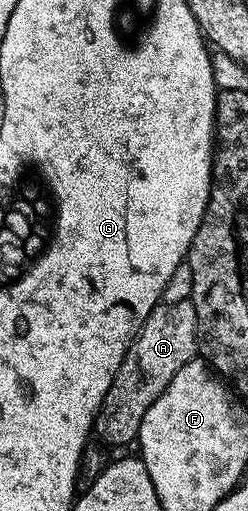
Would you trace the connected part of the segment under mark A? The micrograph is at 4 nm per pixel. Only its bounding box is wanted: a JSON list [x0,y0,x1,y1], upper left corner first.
[93,301,198,446]

